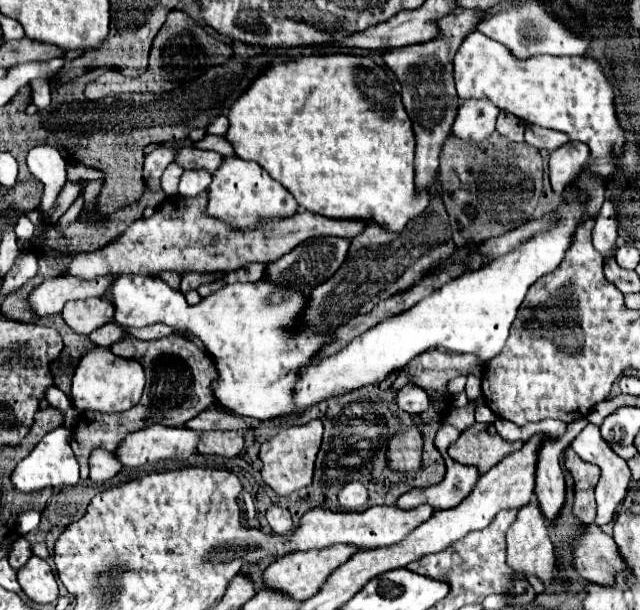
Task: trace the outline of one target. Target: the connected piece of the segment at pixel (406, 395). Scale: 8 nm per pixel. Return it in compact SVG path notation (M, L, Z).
M410 383L410 385L404 385L404 389L400 389L396 393L396 403L402 411L416 415L416 413L422 413L424 409L428 409L430 399L428 399L428 393L422 387Z

